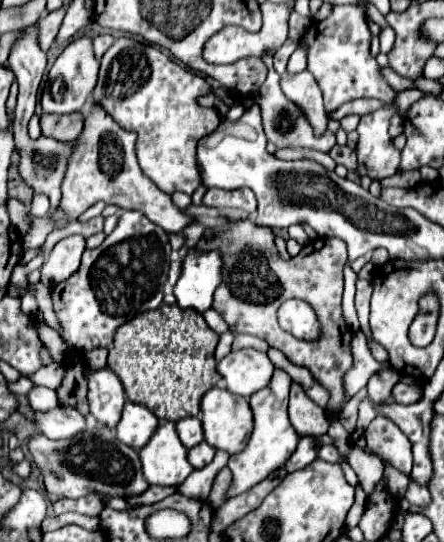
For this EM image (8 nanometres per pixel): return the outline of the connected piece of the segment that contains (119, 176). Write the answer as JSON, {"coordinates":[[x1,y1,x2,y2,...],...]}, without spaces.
{"coordinates":[[99,104,91,106,91,112,85,118,85,128,77,138,73,152,69,154,69,166,63,178,63,198,61,208,51,216,57,222,75,220,87,208,97,202,115,204,123,210,139,210,143,212,153,224,161,226,165,232,183,232,187,224,193,220,183,214,171,200,169,194,161,192,149,178,143,176,137,156,135,156,135,142,137,134,121,128]]}

